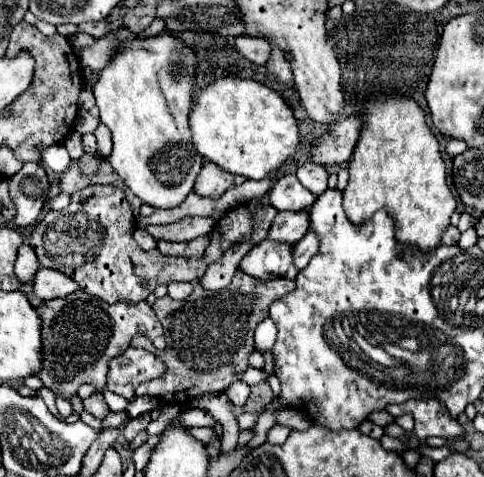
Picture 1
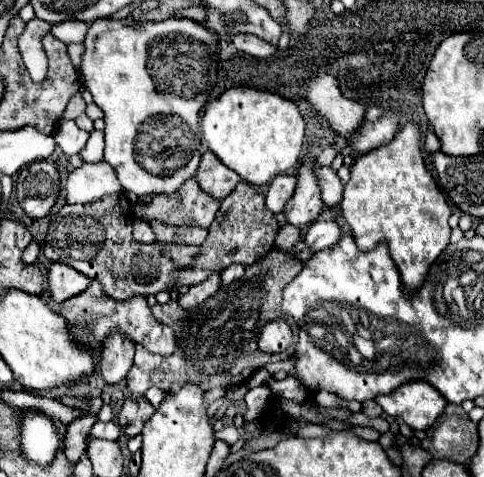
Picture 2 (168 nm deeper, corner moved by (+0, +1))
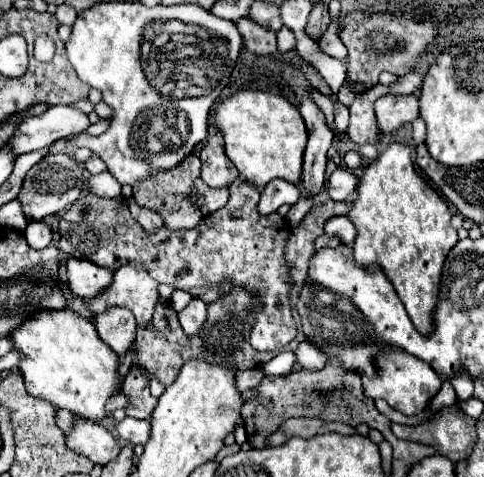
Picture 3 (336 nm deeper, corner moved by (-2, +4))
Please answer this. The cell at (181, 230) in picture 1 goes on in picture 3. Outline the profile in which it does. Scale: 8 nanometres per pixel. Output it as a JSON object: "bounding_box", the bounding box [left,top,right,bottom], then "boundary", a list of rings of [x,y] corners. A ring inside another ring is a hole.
{"bounding_box":[193,177,229,215],"boundary":[[[201,177],[193,181],[193,187],[195,187],[195,197],[201,201],[201,211],[203,211],[203,215],[215,213],[215,211],[221,209],[221,207],[227,203],[227,199],[229,199],[229,189],[213,189],[213,187],[205,185],[205,183],[201,181]]]}

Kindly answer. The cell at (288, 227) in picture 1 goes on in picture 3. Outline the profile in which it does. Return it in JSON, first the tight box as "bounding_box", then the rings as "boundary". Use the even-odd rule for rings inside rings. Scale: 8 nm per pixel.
{"bounding_box":[299,99,333,197],"boundary":[[[301,99],[299,111],[309,131],[309,141],[307,141],[305,157],[303,157],[303,175],[299,185],[305,197],[315,197],[325,189],[327,149],[333,143],[333,131],[327,127],[323,113],[311,99]]]}

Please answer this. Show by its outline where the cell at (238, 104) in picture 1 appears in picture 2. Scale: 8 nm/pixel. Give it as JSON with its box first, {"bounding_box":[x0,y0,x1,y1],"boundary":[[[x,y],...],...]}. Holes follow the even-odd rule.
{"bounding_box":[201,86,305,186],"boundary":[[[245,86],[225,90],[217,100],[209,102],[201,118],[201,128],[207,148],[253,186],[267,184],[279,174],[293,172],[305,134],[305,122],[291,100]]]}

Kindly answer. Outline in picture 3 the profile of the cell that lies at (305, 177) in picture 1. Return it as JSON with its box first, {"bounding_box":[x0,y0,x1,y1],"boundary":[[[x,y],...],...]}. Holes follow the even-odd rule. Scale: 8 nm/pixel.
{"bounding_box":[327,169,357,201],"boundary":[[[335,169],[327,183],[327,193],[333,201],[345,201],[349,195],[353,195],[357,185],[357,177],[349,169]]]}

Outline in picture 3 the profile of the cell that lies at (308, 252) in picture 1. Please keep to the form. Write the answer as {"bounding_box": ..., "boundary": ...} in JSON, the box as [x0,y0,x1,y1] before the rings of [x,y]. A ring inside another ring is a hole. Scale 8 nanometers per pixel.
{"bounding_box":[325,215,355,243],"boundary":[[[339,215],[339,217],[331,217],[327,223],[325,223],[325,233],[329,237],[337,237],[341,243],[353,243],[355,239],[355,227],[353,223],[345,217],[345,215]]]}

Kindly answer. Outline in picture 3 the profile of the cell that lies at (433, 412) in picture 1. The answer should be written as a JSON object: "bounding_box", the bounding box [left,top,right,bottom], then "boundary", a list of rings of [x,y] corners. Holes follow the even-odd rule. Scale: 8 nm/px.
{"bounding_box":[361,347,441,415],"boundary":[[[387,347],[383,355],[375,357],[375,365],[379,369],[379,375],[375,379],[369,379],[361,375],[363,379],[363,389],[369,399],[385,399],[393,409],[401,411],[403,415],[419,415],[425,411],[429,401],[439,393],[441,389],[441,379],[439,375],[425,365],[421,359],[401,351],[401,349],[391,349]]]}

